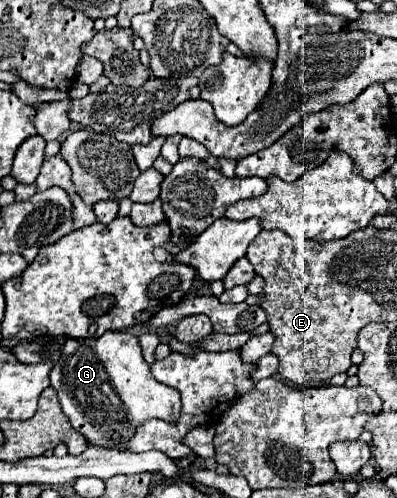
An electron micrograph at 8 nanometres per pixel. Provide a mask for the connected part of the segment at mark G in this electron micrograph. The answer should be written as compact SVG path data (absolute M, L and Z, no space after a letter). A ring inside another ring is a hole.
M109 331L97 339L69 337L49 377L51 387L57 391L61 411L73 429L95 445L105 445L109 439L131 437L135 427L151 417L175 421L181 409L177 389L153 379L143 359L139 339L125 331Z

